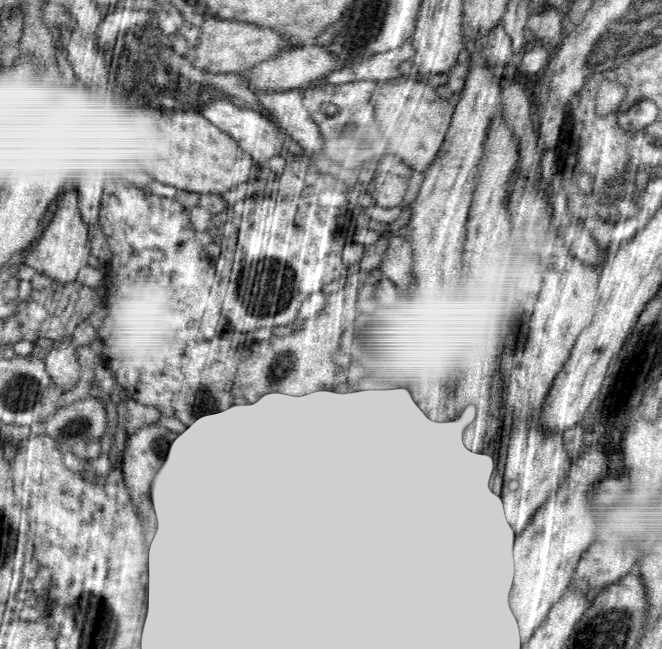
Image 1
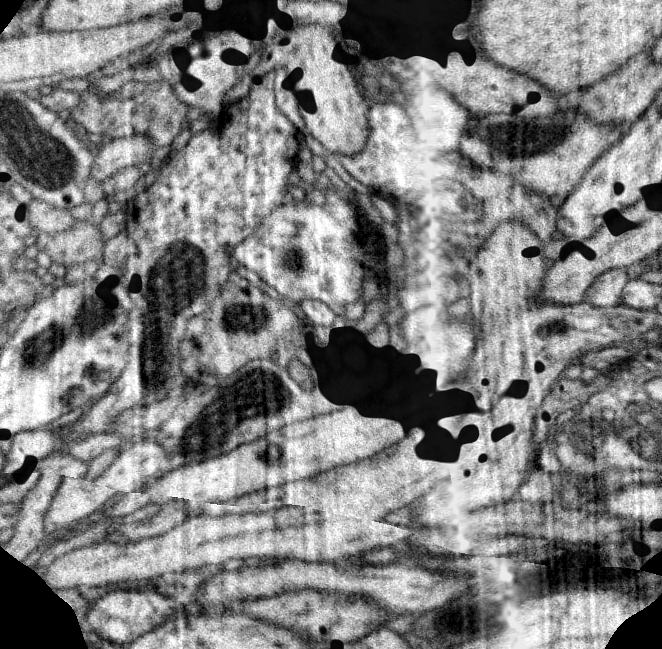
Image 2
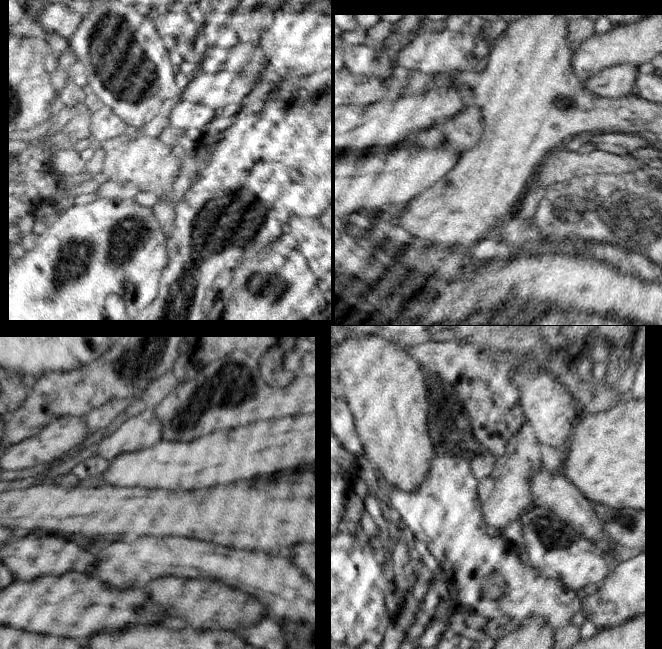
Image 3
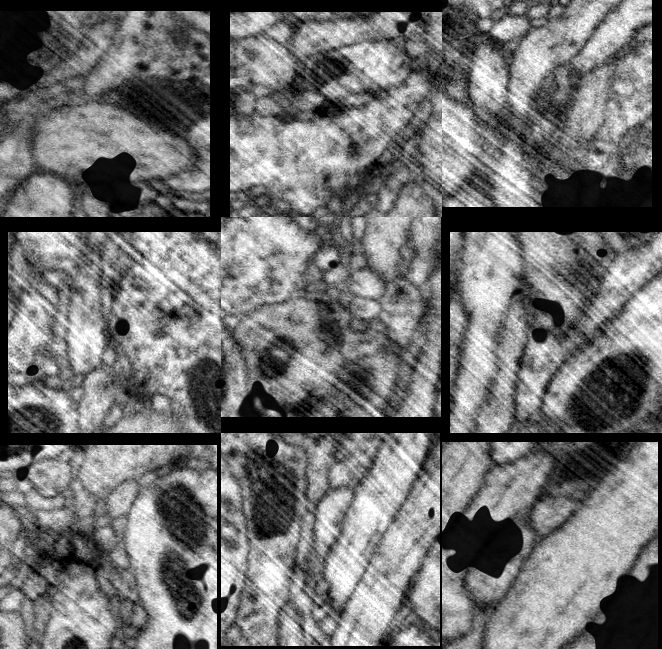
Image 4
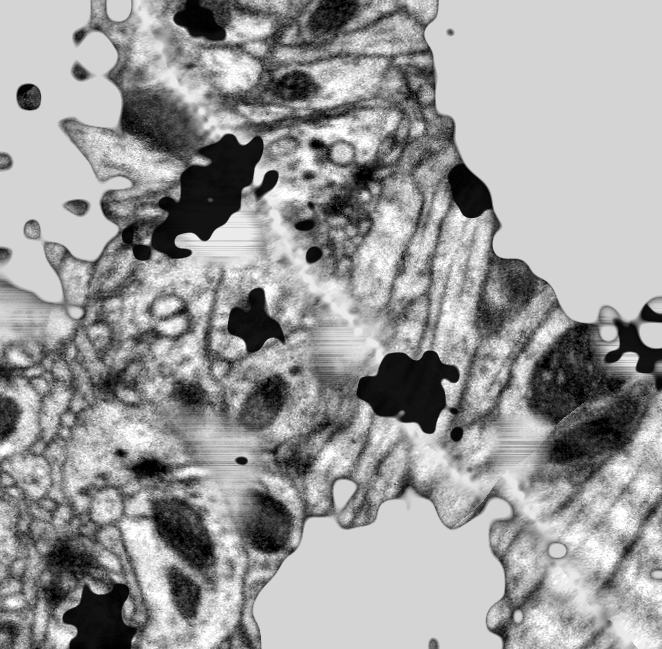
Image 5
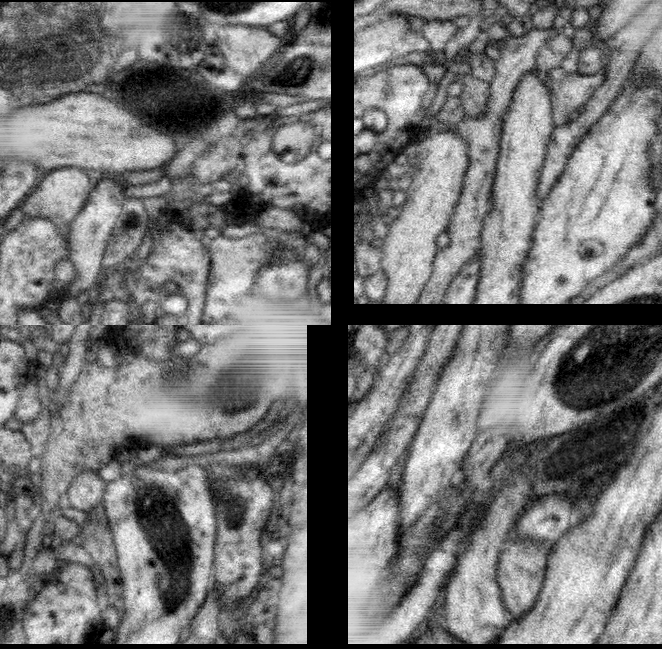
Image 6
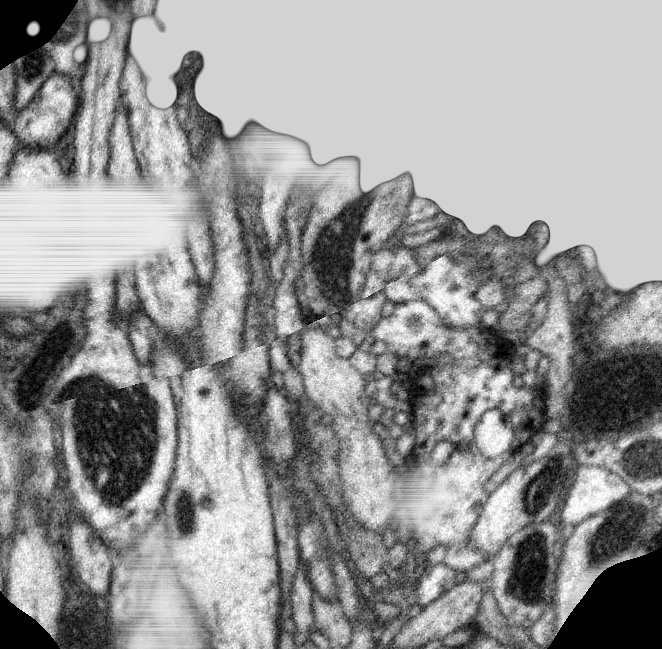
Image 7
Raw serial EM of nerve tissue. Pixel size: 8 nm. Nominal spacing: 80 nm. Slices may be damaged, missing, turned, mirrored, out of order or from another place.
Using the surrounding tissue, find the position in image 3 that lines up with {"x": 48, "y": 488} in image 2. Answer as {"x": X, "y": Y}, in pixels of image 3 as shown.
{"x": 28, "y": 425}

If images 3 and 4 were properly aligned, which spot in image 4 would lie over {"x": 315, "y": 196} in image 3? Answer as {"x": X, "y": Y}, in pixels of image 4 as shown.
{"x": 208, "y": 300}

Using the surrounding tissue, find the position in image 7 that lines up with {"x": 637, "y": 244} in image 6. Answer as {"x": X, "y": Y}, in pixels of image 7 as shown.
{"x": 176, "y": 533}

